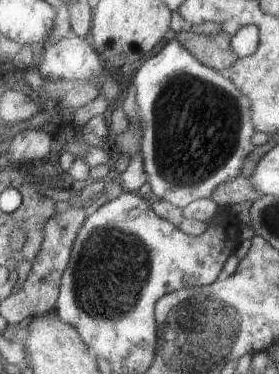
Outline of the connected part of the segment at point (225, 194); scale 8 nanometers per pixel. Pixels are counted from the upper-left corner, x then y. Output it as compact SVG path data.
M239 176L219 184L208 197L217 207L233 208L244 200L251 202L261 197L253 188L250 178Z

